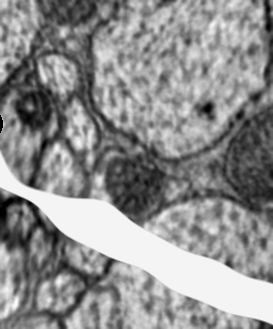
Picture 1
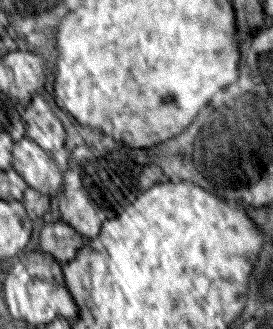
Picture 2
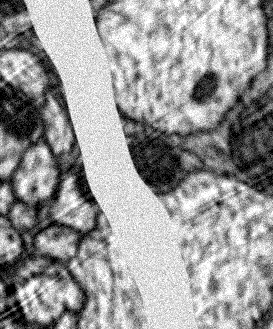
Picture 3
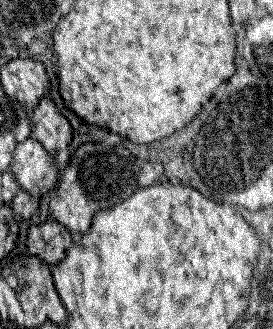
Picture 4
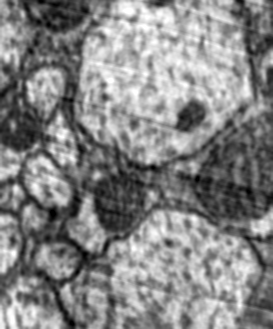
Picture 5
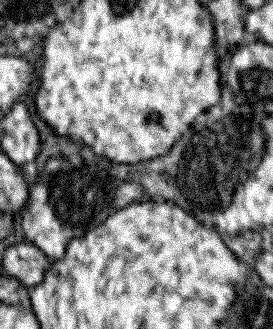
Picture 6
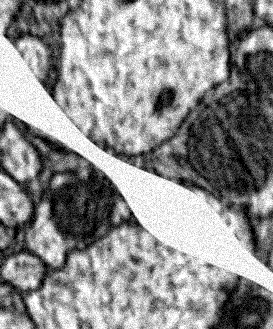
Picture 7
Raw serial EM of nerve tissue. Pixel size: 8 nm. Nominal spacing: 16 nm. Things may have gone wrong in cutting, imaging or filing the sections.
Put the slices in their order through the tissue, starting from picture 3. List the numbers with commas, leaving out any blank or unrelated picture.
3, 5, 7, 6, 2, 1, 4

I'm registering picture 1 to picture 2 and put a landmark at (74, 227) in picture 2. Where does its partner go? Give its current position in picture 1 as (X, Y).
(77, 271)

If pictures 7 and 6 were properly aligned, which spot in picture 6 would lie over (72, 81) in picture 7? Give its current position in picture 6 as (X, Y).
(55, 85)

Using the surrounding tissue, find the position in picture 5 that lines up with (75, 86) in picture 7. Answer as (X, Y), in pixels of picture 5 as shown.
(89, 91)

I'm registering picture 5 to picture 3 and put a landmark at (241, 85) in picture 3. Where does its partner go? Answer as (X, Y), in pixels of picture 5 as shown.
(231, 112)

